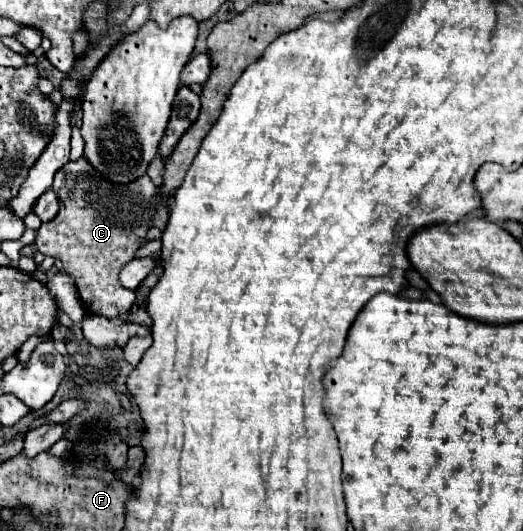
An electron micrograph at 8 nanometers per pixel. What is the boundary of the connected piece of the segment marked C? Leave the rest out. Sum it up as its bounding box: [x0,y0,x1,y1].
[21,157,159,319]

